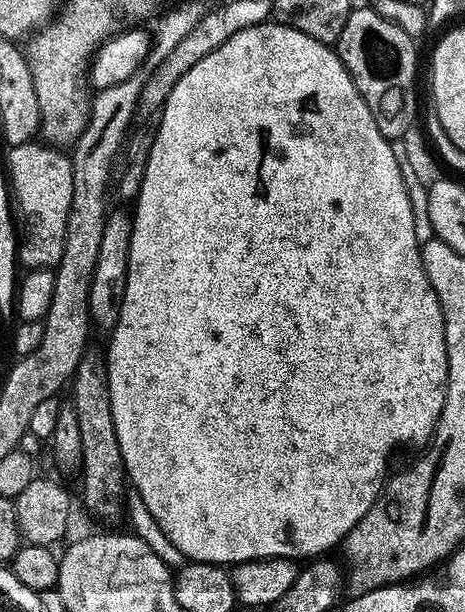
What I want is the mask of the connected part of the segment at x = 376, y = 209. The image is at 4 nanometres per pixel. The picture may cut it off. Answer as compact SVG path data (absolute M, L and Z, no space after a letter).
M272 20L261 22L251 28L243 28L243 32L235 32L227 44L219 44L215 52L203 56L191 72L187 72L171 88L165 105L159 111L159 121L155 144L151 156L147 159L146 175L143 176L141 191L135 199L137 211L132 211L133 231L131 232L131 248L127 260L127 292L123 292L123 308L119 312L119 320L111 327L113 334L107 345L107 361L109 364L109 391L111 392L111 416L115 420L115 436L119 440L119 448L123 452L125 472L128 481L137 489L136 497L141 505L151 512L155 524L163 528L163 536L179 548L182 559L189 562L212 562L218 566L228 567L239 562L254 562L260 558L292 558L294 560L313 560L325 556L332 546L340 547L351 528L363 520L365 513L377 505L377 498L387 481L385 469L389 466L389 457L396 446L405 446L408 442L428 443L441 418L445 393L449 387L449 361L447 360L447 340L443 312L439 300L435 296L435 288L431 288L431 280L427 280L427 272L421 259L421 244L415 238L415 221L412 216L411 202L405 187L399 162L392 152L390 139L379 132L379 124L375 124L375 116L371 116L371 108L359 96L359 88L351 80L347 68L341 63L333 46L325 46L319 40L311 40L311 36L303 36L290 26L284 26Z

